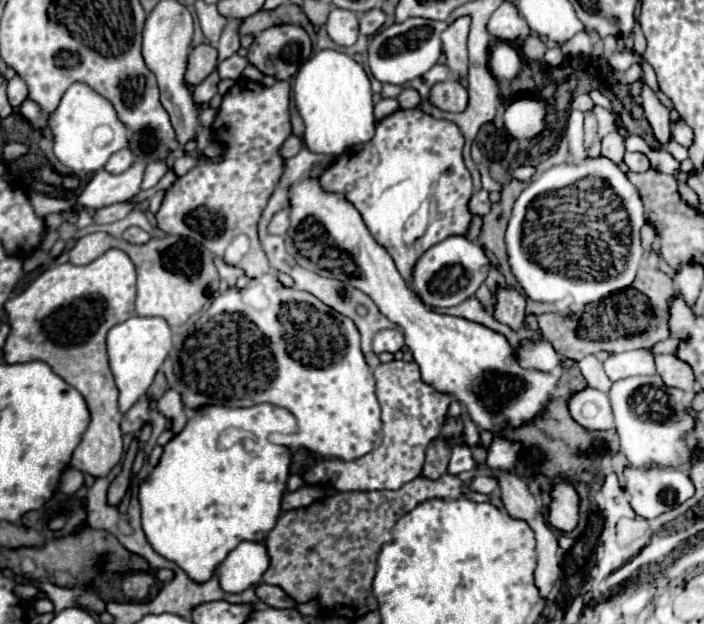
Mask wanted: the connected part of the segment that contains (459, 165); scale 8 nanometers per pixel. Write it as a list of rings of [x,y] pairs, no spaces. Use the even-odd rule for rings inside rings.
[[[420,108],[396,110],[378,122],[376,134],[366,144],[346,150],[322,176],[320,186],[326,192],[342,194],[360,212],[372,236],[392,256],[398,272],[406,282],[412,282],[416,260],[434,244],[452,234],[468,234],[472,214],[468,202],[472,196],[472,178],[462,160],[464,136],[454,122],[436,120]],[[372,154],[372,160],[362,156]],[[430,198],[434,220],[426,234],[414,244],[402,242],[404,220]]]

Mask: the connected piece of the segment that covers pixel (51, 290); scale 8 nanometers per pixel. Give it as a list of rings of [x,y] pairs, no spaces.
[[[110,250],[86,266],[66,262],[44,270],[22,294],[10,298],[4,306],[12,328],[4,344],[4,362],[46,362],[84,396],[92,420],[72,454],[70,466],[94,478],[106,476],[124,454],[118,388],[108,368],[104,340],[114,324],[134,314],[134,284],[136,272],[126,252]]]

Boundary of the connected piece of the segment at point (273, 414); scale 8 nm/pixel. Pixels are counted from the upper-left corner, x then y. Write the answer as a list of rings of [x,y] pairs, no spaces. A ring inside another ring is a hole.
[[[256,404],[256,406],[250,406],[250,408],[222,408],[222,406],[214,406],[214,408],[196,410],[196,412],[192,412],[192,418],[188,420],[186,428],[164,446],[164,454],[162,454],[158,466],[140,484],[140,494],[138,496],[140,496],[140,506],[142,506],[142,528],[144,528],[144,534],[146,534],[148,542],[152,544],[152,548],[160,556],[176,562],[192,580],[206,580],[206,576],[210,576],[210,572],[214,572],[216,566],[228,556],[228,552],[232,552],[242,540],[258,540],[260,542],[274,528],[274,524],[276,524],[276,520],[280,516],[280,500],[282,500],[282,494],[286,490],[286,480],[288,480],[288,472],[290,472],[290,464],[292,464],[292,452],[290,452],[290,448],[282,448],[282,446],[270,444],[266,440],[270,432],[294,432],[294,416],[290,416],[290,412],[286,408],[278,408],[278,406],[272,406],[272,404]],[[226,428],[242,428],[242,430],[248,432],[248,436],[242,438],[242,440],[236,440],[236,444],[232,444],[230,448],[220,448],[218,438],[220,438],[220,434]]]

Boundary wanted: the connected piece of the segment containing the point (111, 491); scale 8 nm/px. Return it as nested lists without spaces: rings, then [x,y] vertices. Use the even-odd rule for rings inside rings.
[[[135,436],[123,458],[120,474],[112,480],[112,484],[110,484],[110,488],[108,488],[108,506],[116,506],[116,504],[122,500],[122,496],[126,494],[126,488],[128,488],[128,482],[130,482],[132,465],[137,452],[138,439],[137,436]]]

